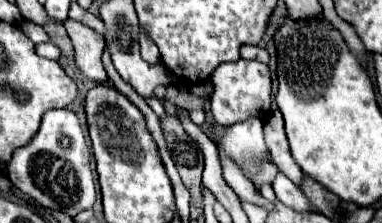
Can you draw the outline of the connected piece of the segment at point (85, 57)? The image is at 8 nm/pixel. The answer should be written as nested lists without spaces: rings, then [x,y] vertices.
[[[71,18],[65,20],[65,28],[73,42],[75,62],[79,66],[79,70],[95,82],[107,80],[107,72],[101,64],[101,56],[105,50],[105,38],[99,32],[95,32],[93,28],[85,26],[83,22],[77,22]]]

